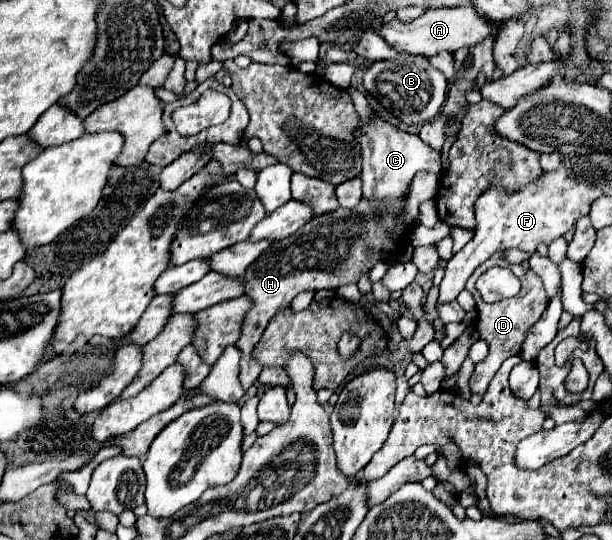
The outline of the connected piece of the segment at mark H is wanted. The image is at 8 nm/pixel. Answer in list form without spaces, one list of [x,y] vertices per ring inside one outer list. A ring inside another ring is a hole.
[[[361,199],[355,211],[337,209],[331,215],[313,217],[299,231],[295,231],[295,235],[271,243],[271,247],[257,261],[253,261],[243,273],[245,295],[251,297],[253,305],[247,311],[241,337],[235,343],[241,351],[241,375],[239,375],[241,385],[249,389],[257,381],[261,365],[253,359],[255,345],[259,343],[269,319],[279,309],[289,307],[289,303],[297,293],[307,289],[311,291],[339,289],[341,285],[357,283],[361,273],[367,273],[379,259],[391,257],[405,243],[407,239],[399,241],[389,239],[389,235],[379,227],[375,211],[371,203],[367,203],[367,199]],[[367,249],[373,249],[373,257],[367,255]]]

